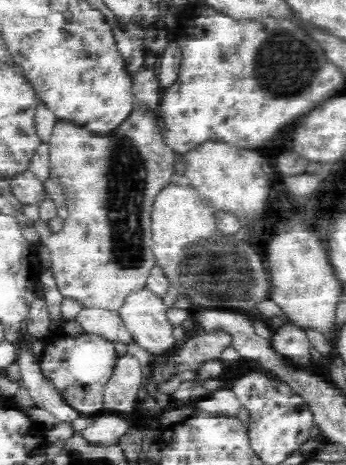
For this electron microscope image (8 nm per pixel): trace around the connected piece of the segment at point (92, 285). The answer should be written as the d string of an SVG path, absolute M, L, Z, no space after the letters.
M136 107L130 117L108 136L94 136L86 128L68 122L54 124L48 142L51 181L60 182L65 187L68 216L58 233L51 233L47 222L41 218L35 219L33 225L42 244L50 250L50 268L62 298L74 299L84 308L118 311L123 298L131 290L146 286L150 269L155 265L151 250L153 202L157 194L171 184L170 177L175 174L176 163L175 152L166 146L157 120L157 112Z

